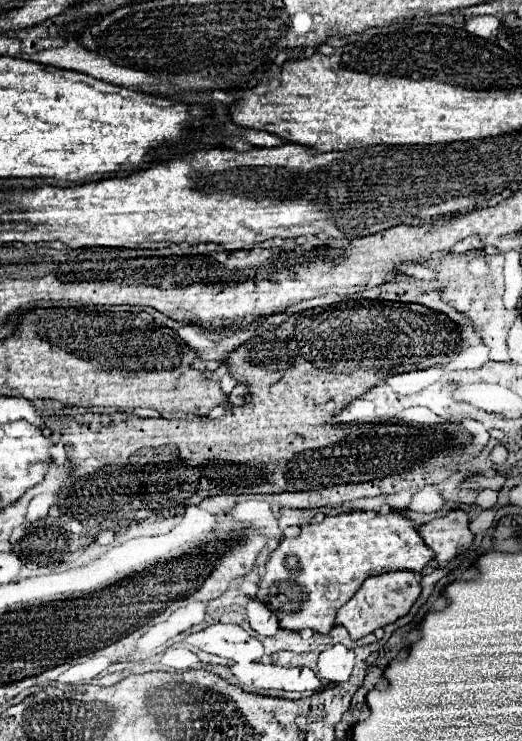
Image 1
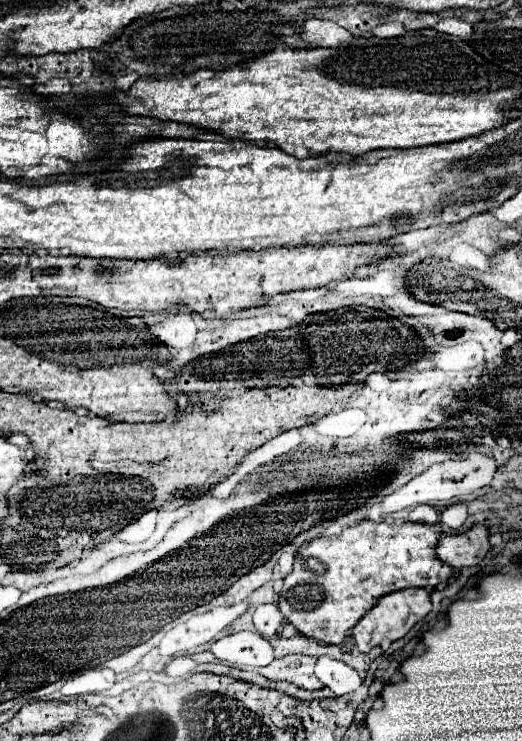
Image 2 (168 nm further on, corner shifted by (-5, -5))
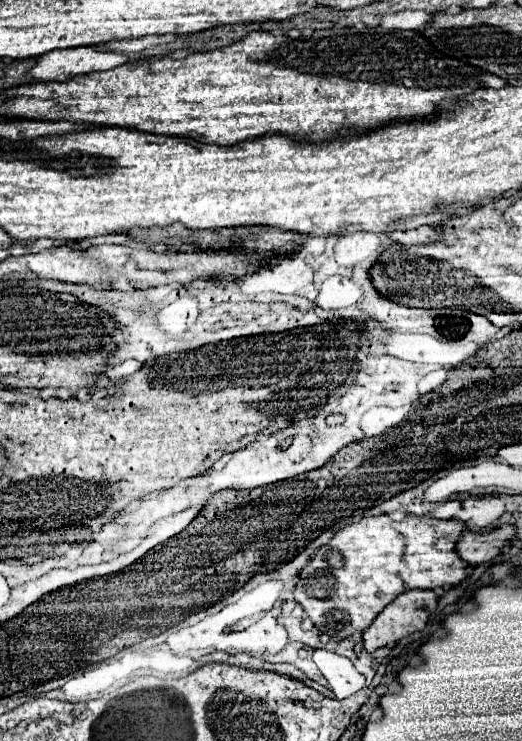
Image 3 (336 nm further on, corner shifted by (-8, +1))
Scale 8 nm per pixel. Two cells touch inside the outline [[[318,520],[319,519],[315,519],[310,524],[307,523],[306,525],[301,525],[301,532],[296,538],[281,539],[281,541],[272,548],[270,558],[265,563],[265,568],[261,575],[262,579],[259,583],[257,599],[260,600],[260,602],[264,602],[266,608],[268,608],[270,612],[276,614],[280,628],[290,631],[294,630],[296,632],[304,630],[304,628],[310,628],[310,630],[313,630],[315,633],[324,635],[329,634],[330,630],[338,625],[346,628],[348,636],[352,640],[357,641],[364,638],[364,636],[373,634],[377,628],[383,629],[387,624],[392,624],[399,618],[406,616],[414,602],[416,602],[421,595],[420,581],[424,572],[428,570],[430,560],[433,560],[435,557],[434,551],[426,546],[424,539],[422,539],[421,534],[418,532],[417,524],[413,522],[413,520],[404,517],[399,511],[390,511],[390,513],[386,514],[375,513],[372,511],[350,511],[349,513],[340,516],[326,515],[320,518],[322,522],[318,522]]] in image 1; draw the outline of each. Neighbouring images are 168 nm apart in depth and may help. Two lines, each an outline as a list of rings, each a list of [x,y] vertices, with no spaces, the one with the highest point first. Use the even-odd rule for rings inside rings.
[[[350,511],[349,513],[340,516],[326,515],[320,518],[322,522],[318,522],[318,520],[319,519],[315,519],[310,524],[307,523],[306,525],[301,525],[301,532],[296,538],[284,538],[281,539],[279,543],[275,544],[274,548],[272,548],[269,560],[265,563],[265,568],[261,575],[262,579],[259,583],[257,599],[260,600],[260,602],[264,602],[266,608],[268,608],[270,612],[276,614],[280,628],[282,629],[298,632],[304,630],[304,628],[310,628],[310,630],[313,630],[318,634],[329,634],[330,630],[337,625],[335,620],[338,610],[353,598],[360,586],[362,586],[364,581],[366,581],[366,578],[403,570],[413,573],[424,573],[428,570],[430,560],[433,560],[435,557],[434,551],[426,546],[424,539],[422,539],[421,534],[418,532],[417,524],[413,522],[413,520],[404,517],[404,515],[399,511],[390,511],[390,513],[386,514],[375,513],[372,511]]]
[[[406,570],[390,572],[366,578],[353,598],[338,610],[336,624],[346,628],[352,640],[360,640],[373,634],[377,628],[396,622],[406,616],[414,602],[421,595],[421,579],[424,573],[413,573]]]

